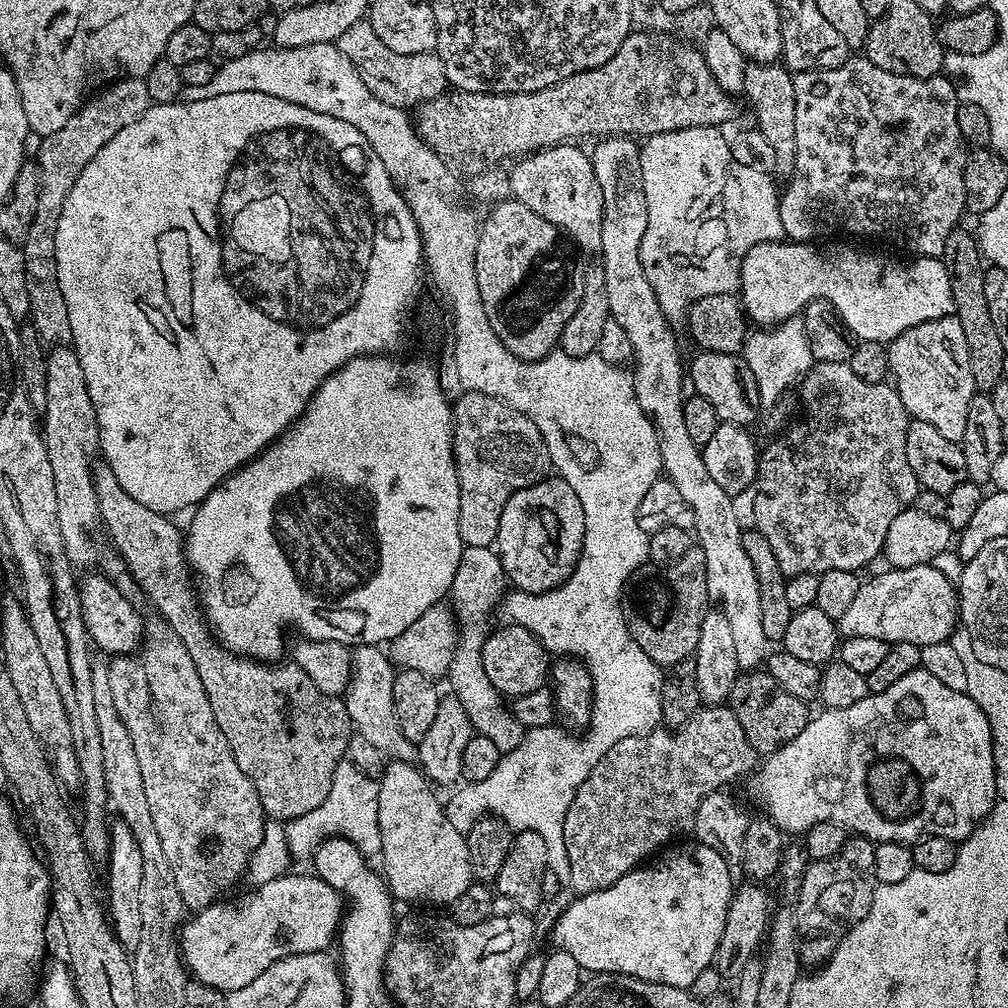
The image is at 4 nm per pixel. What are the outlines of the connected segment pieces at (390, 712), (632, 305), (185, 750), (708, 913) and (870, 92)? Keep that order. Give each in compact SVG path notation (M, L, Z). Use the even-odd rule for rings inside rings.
M361 644L352 653L352 680L348 691L342 699L352 719L353 729L358 733L365 745L382 750L389 760L415 761L417 745L406 734L402 734L402 726L398 724L398 714L394 706L394 678L397 669L383 647L374 644Z
M609 136L601 139L596 149L591 149L590 155L594 174L598 178L598 186L602 190L602 246L598 253L599 267L604 273L606 286L606 302L611 319L626 330L632 347L631 363L636 368L631 369L632 389L638 398L638 406L648 415L660 439L660 462L663 475L671 484L678 488L678 494L686 498L688 508L692 512L694 525L694 540L702 550L702 575L709 593L720 599L718 610L726 614L726 622L730 622L730 631L734 638L734 647L738 653L738 666L741 670L756 670L765 663L770 651L770 641L766 638L766 630L762 630L762 598L758 590L758 574L754 570L754 562L746 554L740 537L742 525L736 517L733 497L729 496L710 473L706 471L706 462L701 445L690 438L686 431L684 417L684 401L686 399L686 368L680 365L680 348L676 345L676 336L672 333L673 325L662 314L658 300L650 282L646 278L646 270L642 270L640 257L640 239L646 232L646 190L642 186L642 162L640 161L641 145L635 139L627 136Z
M149 619L140 647L127 656L112 656L110 662L107 665L110 694L114 694L114 706L126 730L130 730L134 754L142 770L146 802L150 805L150 818L154 818L158 838L162 838L162 850L170 862L170 870L174 870L178 894L182 894L185 909L209 908L247 873L250 858L264 837L264 808L250 778L234 762L234 754L218 722L214 722L214 710L210 698L206 698L206 690L202 690L202 678L194 670L190 650L186 650L182 638L174 634L164 619Z
M699 842L693 845L693 848L680 848L661 860L653 859L636 867L612 886L577 895L551 930L553 945L569 952L581 970L592 974L617 972L666 986L691 989L694 978L698 978L702 970L713 967L722 930L726 930L726 910L730 910L734 891L729 861L718 854L718 850L710 850L710 846Z
M850 58L842 66L837 68L819 68L813 72L798 72L793 75L794 82L794 146L796 153L794 154L794 166L792 167L792 175L787 177L785 186L779 193L780 197L780 217L782 218L782 230L784 236L792 242L812 242L817 238L824 238L828 232L828 228L837 228L840 232L849 232L852 236L869 236L872 240L885 240L888 244L893 244L896 248L901 248L901 253L907 254L909 257L917 256L934 256L943 257L944 247L946 246L946 238L950 238L950 234L957 231L960 215L965 215L964 195L966 194L966 182L964 181L964 171L966 170L966 162L968 161L969 147L964 143L962 138L962 130L958 130L958 97L956 94L956 84L953 83L947 75L931 76L930 78L910 78L902 74L890 74L890 70L882 70L878 66L874 66L866 58Z

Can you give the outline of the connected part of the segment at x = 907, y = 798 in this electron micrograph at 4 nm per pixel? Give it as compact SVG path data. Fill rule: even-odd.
M915 668L906 678L898 678L890 690L873 692L862 702L854 702L854 706L842 706L841 708L824 708L820 713L809 719L808 725L790 742L786 742L777 752L771 753L768 760L759 765L751 773L752 796L761 804L763 811L769 820L777 824L785 834L803 834L808 832L818 822L834 822L848 829L849 833L857 837L881 844L882 842L898 842L908 844L915 842L922 836L945 836L954 841L964 840L975 828L990 814L990 810L996 801L996 771L994 770L994 754L992 753L992 735L990 734L990 722L986 722L986 714L982 714L982 706L974 702L967 692L950 690L934 674L930 674L925 668Z

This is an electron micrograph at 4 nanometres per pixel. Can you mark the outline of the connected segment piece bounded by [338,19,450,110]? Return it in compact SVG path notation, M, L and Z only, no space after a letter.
M367 19L350 26L350 30L340 36L338 46L342 54L346 54L350 62L354 62L354 70L358 70L362 82L366 82L366 90L370 90L374 98L380 98L390 106L412 110L449 91L446 66L442 66L442 58L435 51L398 54L395 50L390 50L390 46L385 46L378 34L374 34L374 26Z

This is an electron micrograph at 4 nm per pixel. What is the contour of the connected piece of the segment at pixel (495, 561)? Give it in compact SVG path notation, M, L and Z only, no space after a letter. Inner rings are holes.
M465 545L448 595L450 607L457 620L457 644L455 656L451 659L446 673L446 680L450 682L451 693L464 706L473 731L494 741L494 746L497 746L501 755L520 745L526 731L524 724L518 722L507 705L500 703L502 694L490 682L484 666L484 643L490 626L488 620L495 608L497 611L506 594L507 586L504 567L493 547Z

